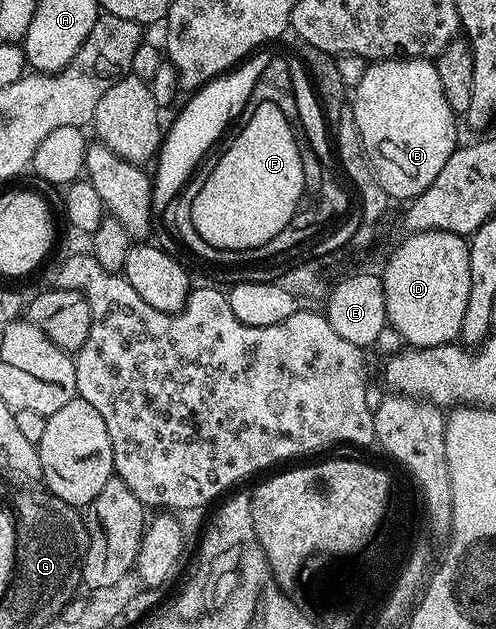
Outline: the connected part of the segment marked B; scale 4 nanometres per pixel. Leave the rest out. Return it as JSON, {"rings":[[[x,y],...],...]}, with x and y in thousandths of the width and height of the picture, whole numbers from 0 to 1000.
{"rings":[[[808,91],[778,97],[752,97],[712,140],[712,159],[704,172],[712,176],[720,208],[732,223],[732,238],[740,242],[740,254],[756,283],[768,291],[782,315],[796,313],[810,323],[849,310],[889,278],[889,266],[905,259],[905,246],[921,234],[917,224],[917,192],[921,181],[905,170],[897,157],[897,145],[889,145],[889,119],[881,119],[875,95],[849,91]]]}

